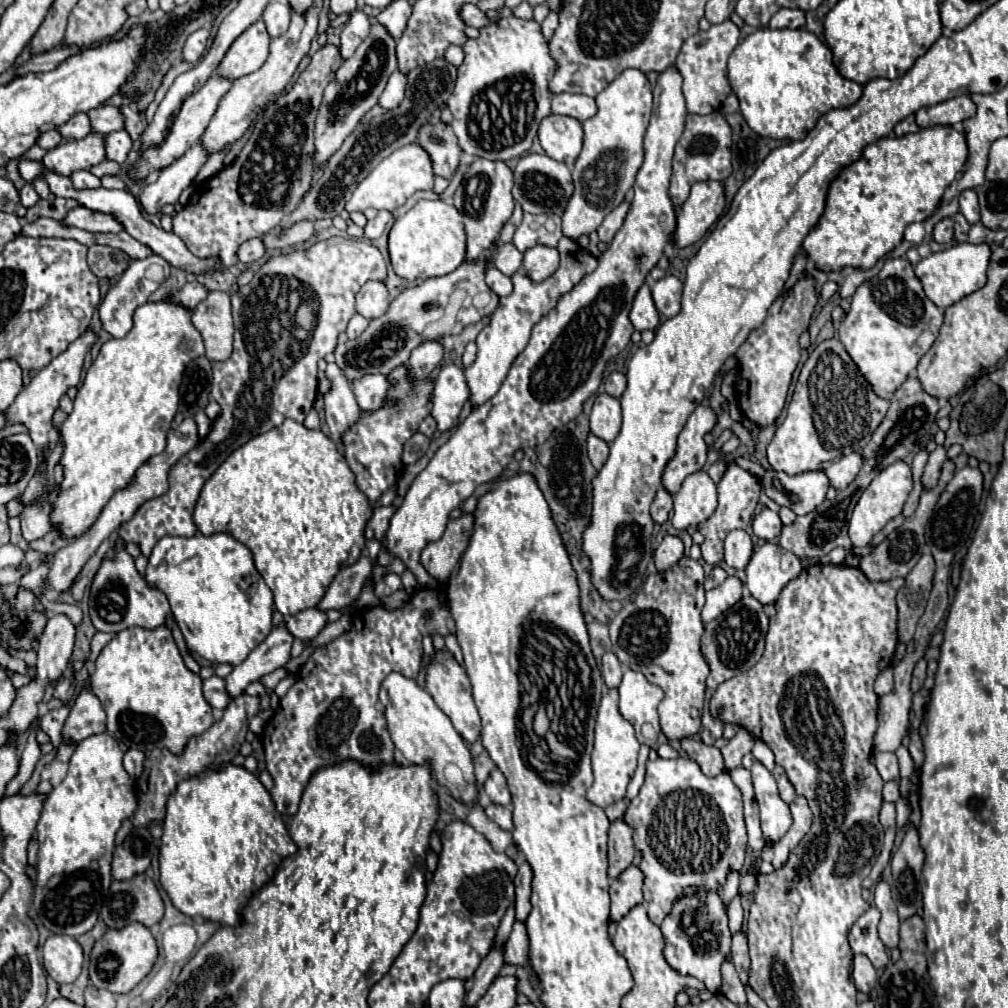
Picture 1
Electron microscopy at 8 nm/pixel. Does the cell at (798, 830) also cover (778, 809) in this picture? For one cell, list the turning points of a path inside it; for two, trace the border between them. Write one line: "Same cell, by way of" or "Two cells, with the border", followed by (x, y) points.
Two cells, with the border (772, 844), (778, 842), (793, 824), (789, 805)

